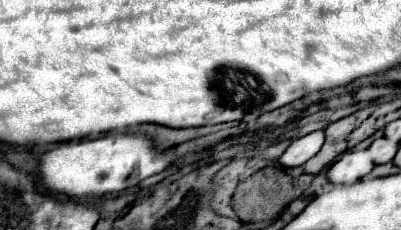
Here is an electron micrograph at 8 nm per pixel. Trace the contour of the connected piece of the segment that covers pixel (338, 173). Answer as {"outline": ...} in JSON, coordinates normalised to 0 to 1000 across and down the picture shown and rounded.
{"outline":[[[860,657],[840,700],[815,735],[815,787],[830,804],[885,796],[930,735],[930,691],[920,657]]]}

